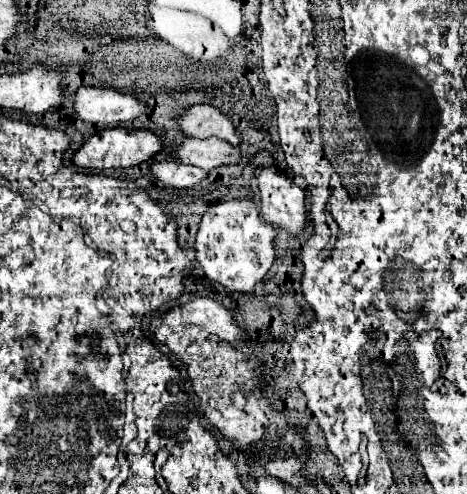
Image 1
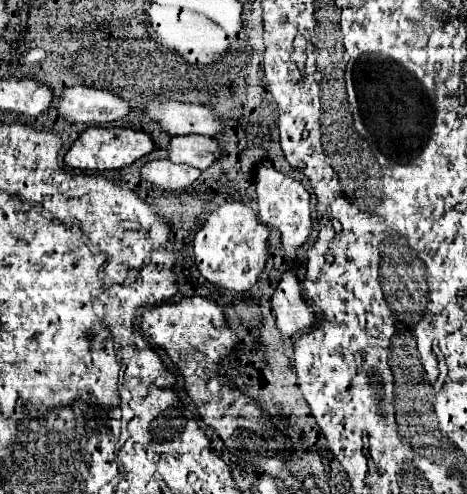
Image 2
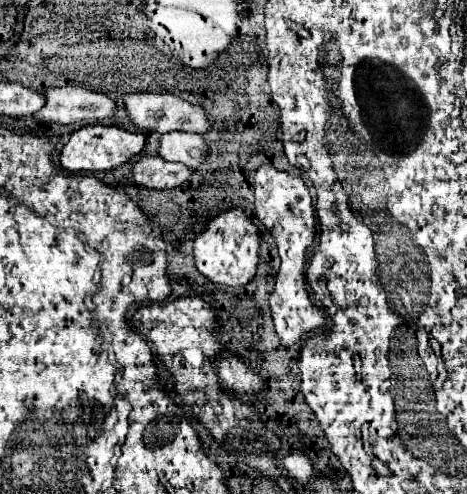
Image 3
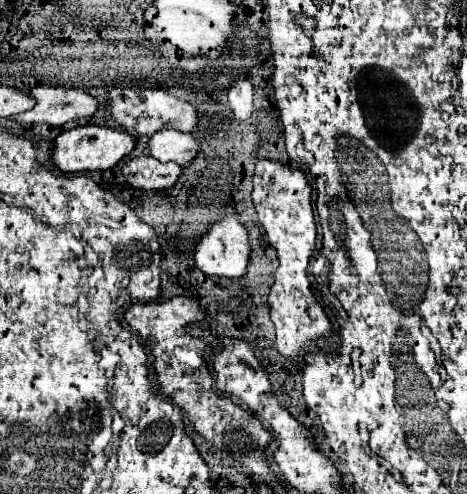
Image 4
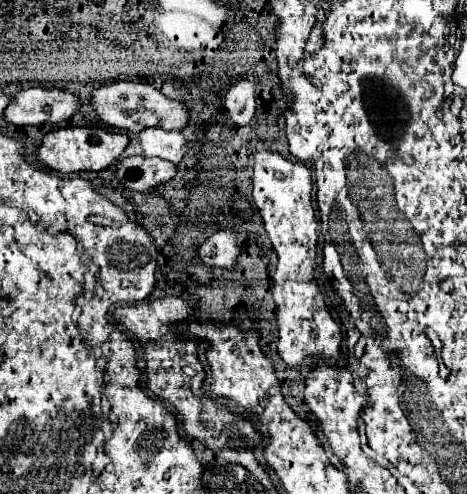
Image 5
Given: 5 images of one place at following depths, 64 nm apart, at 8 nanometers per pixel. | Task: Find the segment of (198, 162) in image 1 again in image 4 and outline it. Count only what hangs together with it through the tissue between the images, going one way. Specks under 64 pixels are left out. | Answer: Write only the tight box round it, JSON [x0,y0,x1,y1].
[148,130,200,166]

